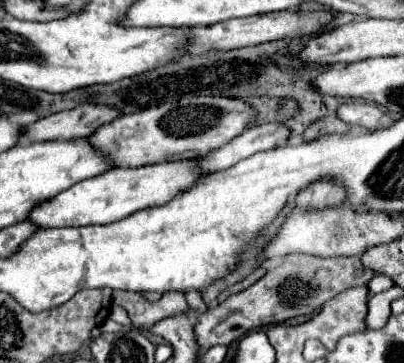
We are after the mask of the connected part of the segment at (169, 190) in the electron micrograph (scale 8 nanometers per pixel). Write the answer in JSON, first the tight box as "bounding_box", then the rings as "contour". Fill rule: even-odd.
{"bounding_box":[29,161,201,229],"contour":[[[175,161],[175,163],[159,163],[159,165],[145,165],[135,169],[109,169],[97,177],[83,179],[69,187],[67,191],[61,191],[57,197],[41,201],[33,207],[29,213],[29,221],[41,229],[51,227],[81,227],[81,225],[105,225],[119,219],[125,219],[127,215],[145,209],[145,207],[157,207],[167,203],[173,195],[179,191],[185,191],[191,187],[201,173],[197,171],[197,161]]]}

